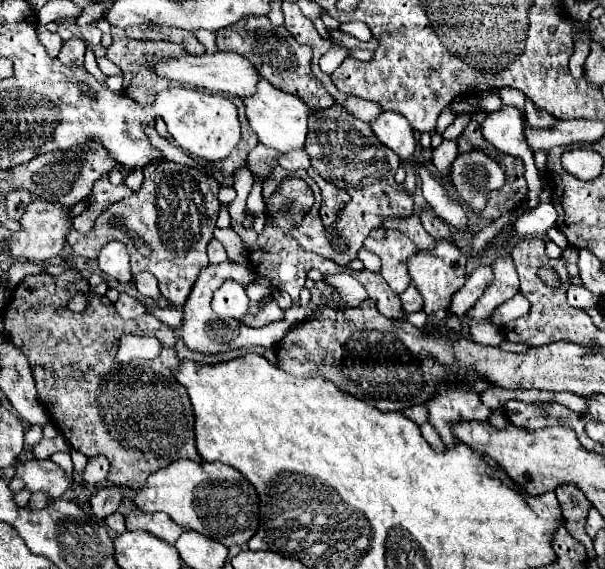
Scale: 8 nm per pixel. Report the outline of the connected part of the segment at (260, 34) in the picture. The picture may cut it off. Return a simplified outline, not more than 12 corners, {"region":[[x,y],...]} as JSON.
{"region":[[269,18],[219,32],[221,52],[253,62],[311,112],[335,100],[313,80],[311,48]]}

